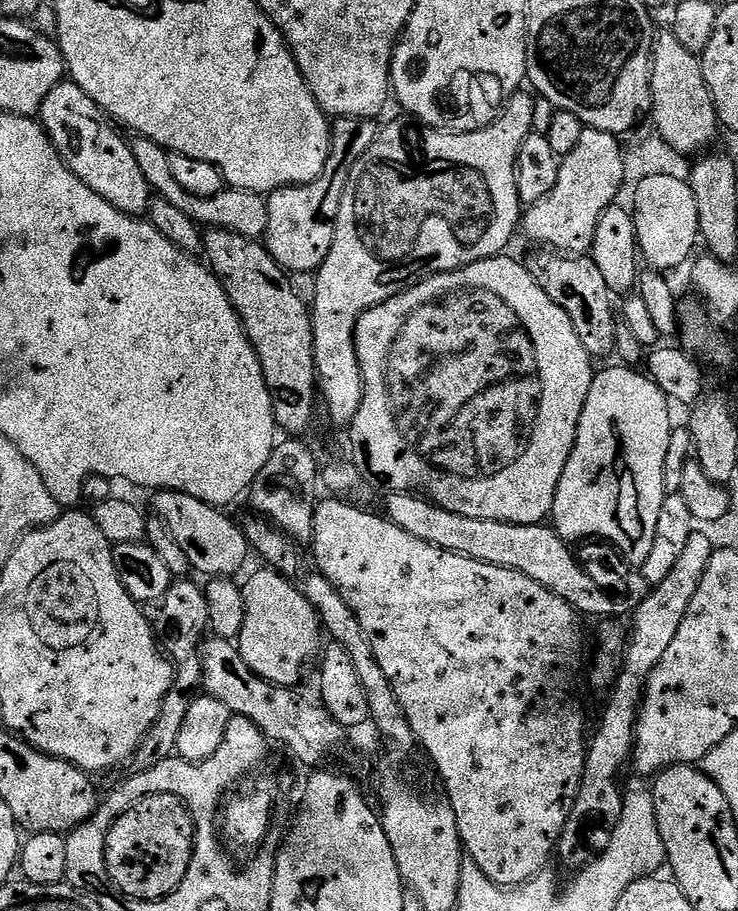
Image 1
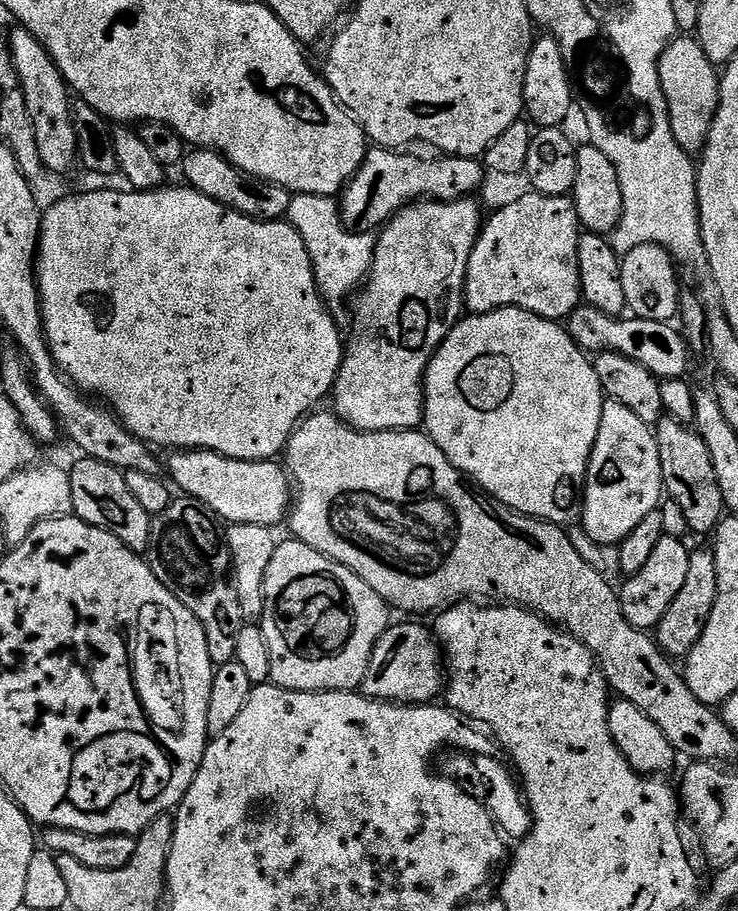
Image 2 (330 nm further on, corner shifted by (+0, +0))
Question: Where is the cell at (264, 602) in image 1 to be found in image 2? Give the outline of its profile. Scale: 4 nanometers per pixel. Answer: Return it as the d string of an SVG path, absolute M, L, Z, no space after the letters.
M295 538L281 539L274 550L274 558L270 558L270 566L266 566L266 578L264 579L264 615L258 621L258 627L266 638L266 646L270 650L270 680L271 683L277 684L280 688L289 688L292 692L342 692L345 690L356 690L361 687L366 678L368 663L372 657L374 646L378 638L389 628L390 619L388 612L390 606L358 574L351 572L346 566L318 554L310 546L306 546L301 540Z

